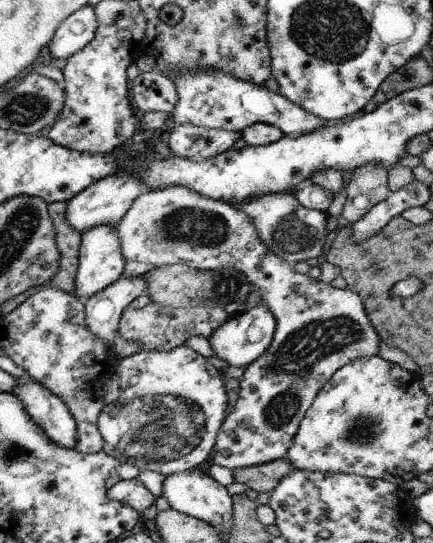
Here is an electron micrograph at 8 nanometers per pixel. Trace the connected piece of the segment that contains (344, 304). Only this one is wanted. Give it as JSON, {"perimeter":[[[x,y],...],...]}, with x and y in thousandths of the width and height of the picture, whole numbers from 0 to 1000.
{"perimeter":[[[423,343],[333,352],[303,372],[298,387],[266,413],[266,431],[286,484],[314,481],[356,492],[418,484],[464,499],[543,494],[566,508],[584,534],[603,534],[600,558],[612,560],[630,578],[635,610],[626,632],[594,663],[564,678],[550,700],[547,737],[501,796],[487,851],[510,862],[538,869],[656,843],[702,761],[760,696],[806,667],[871,654],[878,624],[843,580],[831,547],[808,534],[781,534],[739,514],[709,514],[709,505],[677,499],[677,488],[649,479],[640,468],[626,468],[626,460],[603,449],[584,405],[533,376],[469,365]]]}

